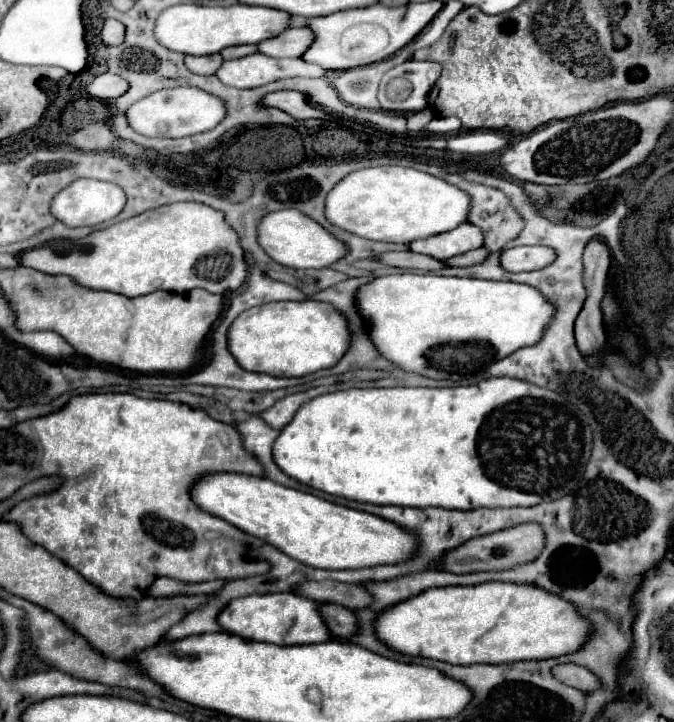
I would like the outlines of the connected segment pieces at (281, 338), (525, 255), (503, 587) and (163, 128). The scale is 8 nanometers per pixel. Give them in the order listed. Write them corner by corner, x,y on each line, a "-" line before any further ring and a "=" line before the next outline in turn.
270,302
242,312
228,330
228,350
250,372
292,378
334,366
350,344
346,318
326,302
=
518,246
502,252
500,266
508,272
530,272
548,266
554,258
554,250
546,246
=
506,582
428,588
382,610
374,626
378,640
400,654
460,666
562,656
576,652
588,630
588,622
570,602
538,586
=
172,88
172,90
158,90
134,102
124,116
130,128
138,134
160,136
160,138
184,138
184,136
212,130
224,118
224,114
226,108
222,100
200,88

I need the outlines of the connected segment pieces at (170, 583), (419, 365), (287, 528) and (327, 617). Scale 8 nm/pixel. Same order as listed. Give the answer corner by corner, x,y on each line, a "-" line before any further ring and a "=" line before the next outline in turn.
158,578
148,594
150,596
174,596
174,594
212,594
212,590
220,590
226,582
222,580
214,580
214,582
206,582
206,584
188,584
188,582
178,582
178,580
170,580
170,578
=
388,274
378,276
354,294
354,304
362,318
370,320
370,340
374,348
394,362
404,372
422,374
432,380
458,382
464,374
482,370
518,348
532,346
540,340
546,324
552,320
554,306
544,296
526,284
516,282
492,282
474,278
450,278
434,274
=
218,472
218,474
206,474
190,486
190,498
194,504
198,504
208,514
214,514
232,526
238,526
242,532
260,538
262,542
268,542
272,546
278,546
284,554
292,556
294,560
308,564
312,568
324,568
324,570
346,570
346,568
372,568
380,564
396,564
408,560
418,542
414,540
414,534
406,534
404,528
396,526
394,522
382,520
380,516
372,516
368,512
358,512
346,506
332,504
328,500
322,500
314,494
300,492
294,488
286,488
282,484
276,484
268,478
260,476
248,476
248,474
234,474
234,472
=
322,602
320,614
332,636
348,638
356,632
356,618
354,618
352,610
346,610
344,606
338,606
332,602

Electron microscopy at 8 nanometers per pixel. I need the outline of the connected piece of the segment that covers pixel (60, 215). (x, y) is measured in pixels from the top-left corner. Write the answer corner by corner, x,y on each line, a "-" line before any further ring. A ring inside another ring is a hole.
74,180
66,188
62,188
50,206
50,212
54,214
56,220
60,220
66,226
94,226
106,220
112,220
116,214
122,212
126,204
126,194
120,186
112,182
102,182
102,180

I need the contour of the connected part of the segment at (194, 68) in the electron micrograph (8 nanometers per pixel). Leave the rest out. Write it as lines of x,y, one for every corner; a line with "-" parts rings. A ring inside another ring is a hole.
210,54
210,56
186,56
184,64
190,72
194,74
216,74
216,70
222,64
220,54

